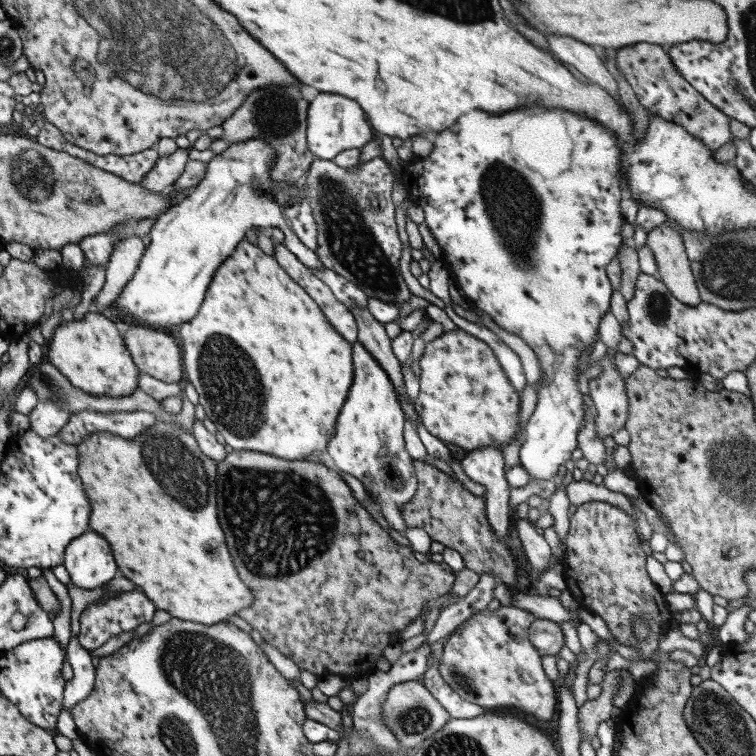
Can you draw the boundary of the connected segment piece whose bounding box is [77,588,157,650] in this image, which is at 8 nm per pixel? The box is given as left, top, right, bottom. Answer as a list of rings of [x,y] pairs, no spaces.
[[[133,588],[133,592],[119,592],[113,598],[105,600],[103,604],[99,602],[97,608],[87,608],[79,616],[79,644],[85,650],[95,650],[103,646],[111,636],[117,636],[119,632],[135,630],[141,622],[151,622],[151,616],[155,612],[155,604],[145,598],[145,594],[139,588]]]

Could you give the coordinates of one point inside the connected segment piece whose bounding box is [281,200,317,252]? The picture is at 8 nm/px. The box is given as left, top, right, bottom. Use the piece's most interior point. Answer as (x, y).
(303, 225)

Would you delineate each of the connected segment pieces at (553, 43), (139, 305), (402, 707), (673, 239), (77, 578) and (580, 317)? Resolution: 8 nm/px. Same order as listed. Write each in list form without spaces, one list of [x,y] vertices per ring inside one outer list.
[[[547,36],[547,44],[551,48],[551,52],[563,60],[565,64],[571,64],[577,72],[581,72],[587,80],[597,82],[599,86],[603,86],[611,96],[619,98],[617,92],[617,82],[615,78],[607,72],[603,60],[599,58],[599,52],[595,46],[589,46],[585,42],[579,42],[571,36]]]
[[[261,140],[229,144],[223,154],[209,160],[205,178],[195,188],[155,218],[137,272],[111,304],[113,316],[119,320],[115,326],[139,326],[175,334],[181,324],[193,320],[215,270],[235,252],[249,228],[261,228],[263,232],[279,228],[285,238],[293,236],[279,214],[279,206],[267,198],[271,194],[269,170],[275,164],[273,156],[273,150]]]
[[[401,682],[389,688],[385,704],[383,704],[383,720],[387,722],[387,728],[393,732],[397,742],[407,750],[419,746],[423,740],[433,738],[435,732],[439,732],[449,720],[449,712],[441,708],[441,704],[417,682]]]
[[[661,224],[647,234],[647,248],[653,254],[657,278],[667,286],[667,290],[681,304],[687,304],[687,306],[701,304],[703,300],[699,298],[695,276],[685,256],[683,238],[667,224]]]
[[[93,530],[67,544],[63,566],[75,586],[89,590],[103,586],[107,580],[119,574],[115,558],[111,558],[111,546]]]
[[[519,108],[513,112],[505,112],[505,114],[487,114],[487,112],[479,112],[479,110],[473,114],[463,112],[463,116],[451,128],[431,136],[431,142],[433,142],[433,150],[427,158],[413,156],[411,162],[405,162],[405,166],[399,174],[401,182],[405,184],[409,200],[413,200],[413,204],[423,210],[425,226],[439,246],[441,260],[445,264],[445,270],[449,272],[449,282],[459,286],[463,290],[463,294],[469,300],[473,300],[475,308],[485,312],[499,330],[521,338],[533,350],[535,358],[539,360],[541,386],[537,390],[535,410],[529,416],[525,430],[523,430],[523,448],[519,448],[519,464],[531,478],[547,480],[553,474],[557,474],[557,470],[561,470],[567,460],[571,460],[571,452],[577,448],[577,434],[579,434],[581,422],[591,414],[589,400],[577,390],[577,380],[583,374],[583,370],[579,370],[579,358],[585,348],[595,346],[595,342],[599,340],[599,322],[609,312],[609,298],[613,292],[613,286],[607,278],[605,268],[615,258],[619,244],[623,244],[619,230],[625,222],[619,216],[619,202],[625,198],[625,194],[619,188],[621,176],[619,176],[617,164],[619,164],[621,154],[619,154],[617,140],[613,136],[613,132],[599,128],[597,122],[593,122],[585,116],[575,116],[561,108],[551,108],[551,110]]]

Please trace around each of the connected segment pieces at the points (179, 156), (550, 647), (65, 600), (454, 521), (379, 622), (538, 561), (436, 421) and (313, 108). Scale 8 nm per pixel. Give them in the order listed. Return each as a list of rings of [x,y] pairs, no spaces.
[[[177,150],[171,156],[163,156],[159,158],[153,168],[147,172],[147,176],[141,180],[141,186],[145,190],[153,190],[153,192],[165,192],[169,188],[175,186],[175,180],[183,174],[185,164],[189,162],[187,158],[187,150]]]
[[[529,618],[527,622],[531,624],[529,640],[535,646],[535,650],[539,652],[539,656],[545,656],[545,654],[555,656],[565,646],[565,638],[563,638],[563,632],[557,622],[545,620],[545,618],[541,618],[541,620]]]
[[[49,568],[41,570],[41,578],[45,580],[45,584],[49,586],[49,590],[57,596],[59,604],[61,604],[61,612],[55,616],[55,620],[51,622],[53,626],[53,636],[59,642],[59,646],[65,650],[65,646],[71,640],[71,598],[67,594],[67,588],[55,578],[55,574]]]
[[[413,462],[413,470],[417,474],[417,492],[411,502],[403,504],[401,516],[407,528],[421,528],[425,530],[431,540],[443,544],[445,548],[453,548],[461,554],[463,564],[467,570],[481,574],[491,574],[501,582],[507,590],[513,592],[517,586],[517,560],[511,556],[509,548],[503,544],[505,536],[499,536],[487,520],[485,514],[485,500],[467,492],[459,482],[451,480],[447,474],[431,466],[429,462]]]
[[[233,450],[217,464],[215,488],[217,488],[217,520],[219,520],[219,526],[225,534],[227,550],[231,552],[231,560],[235,564],[235,570],[239,572],[239,578],[251,588],[251,592],[255,596],[255,604],[251,604],[249,608],[243,608],[237,616],[243,618],[245,622],[249,622],[251,628],[261,634],[265,644],[277,648],[279,654],[293,660],[293,664],[299,670],[309,672],[315,678],[325,678],[325,676],[349,678],[355,674],[369,678],[373,674],[373,670],[377,670],[377,660],[381,658],[381,650],[387,644],[399,642],[399,634],[411,622],[415,622],[415,618],[421,612],[423,602],[429,598],[439,598],[451,590],[455,574],[451,572],[451,568],[447,564],[443,564],[443,562],[439,562],[439,564],[437,562],[417,562],[411,554],[411,548],[403,540],[393,536],[391,532],[379,528],[375,518],[353,498],[343,476],[339,472],[327,470],[323,464],[295,462],[295,460],[289,462],[289,460],[281,460],[277,456],[267,456],[261,452],[235,452]]]
[[[519,520],[517,522],[517,534],[519,534],[519,540],[521,540],[521,546],[523,546],[523,552],[525,552],[527,562],[537,572],[547,570],[553,564],[553,558],[551,558],[549,546],[543,540],[543,536],[539,536],[535,532],[535,528],[527,520]]]
[[[459,328],[443,332],[439,338],[425,344],[425,350],[419,358],[419,368],[419,394],[415,396],[413,404],[421,424],[433,438],[441,440],[443,444],[453,444],[455,448],[461,448],[465,454],[481,448],[497,448],[499,452],[503,452],[503,448],[515,440],[519,432],[521,394],[507,380],[493,350],[483,340],[477,340]]]
[[[317,94],[307,108],[307,132],[305,132],[305,142],[307,150],[313,154],[315,160],[333,160],[339,152],[343,150],[361,150],[367,142],[379,138],[371,124],[367,122],[367,114],[363,108],[347,100],[345,96],[335,96],[335,94]]]

